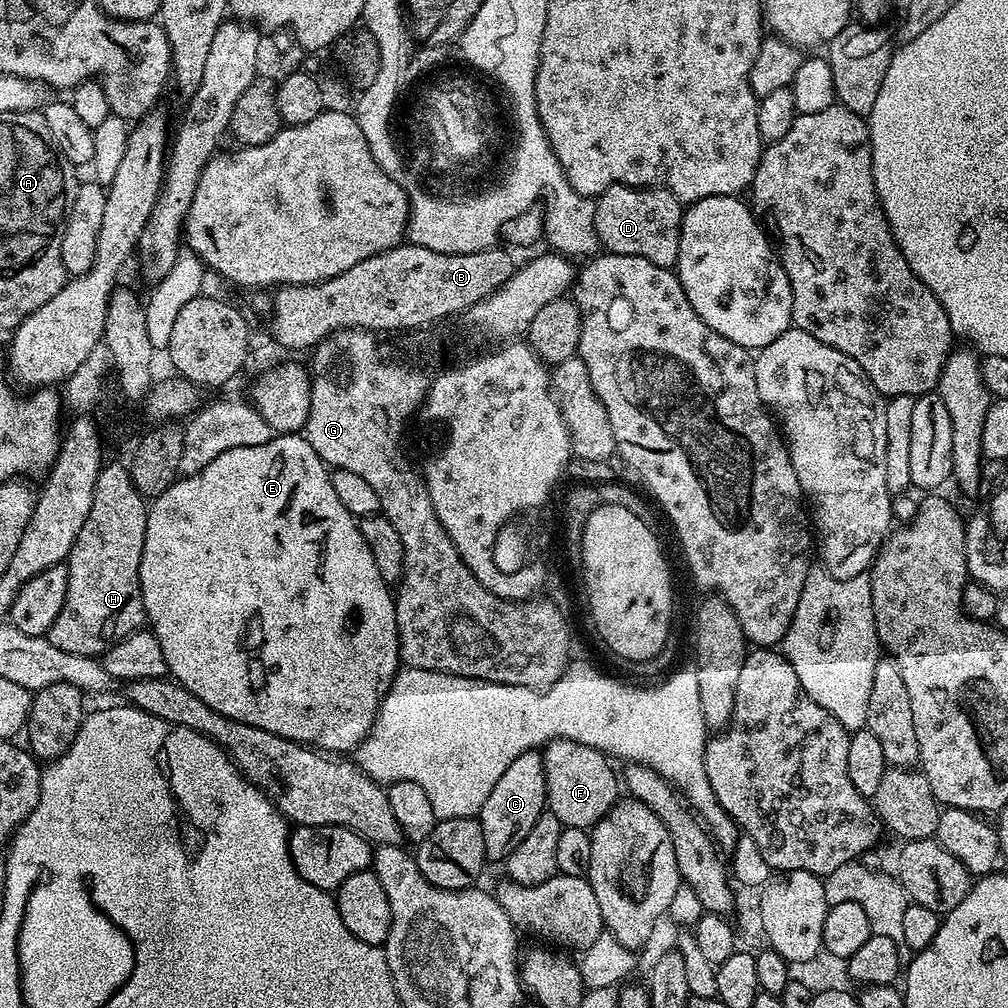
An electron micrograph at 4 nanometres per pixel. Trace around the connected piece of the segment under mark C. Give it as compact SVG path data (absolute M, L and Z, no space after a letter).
M533 750L526 754L518 754L514 762L498 778L494 790L490 790L490 798L486 798L478 819L482 826L482 838L486 841L488 860L507 861L509 854L530 834L534 822L546 810L548 795L546 794L546 770L544 758L539 751Z

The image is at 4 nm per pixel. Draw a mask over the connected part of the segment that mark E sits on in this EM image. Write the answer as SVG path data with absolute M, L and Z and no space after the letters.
M273 438L262 442L262 446L238 446L234 450L226 450L226 454L218 454L218 458L214 458L214 462L210 462L210 466L198 470L198 474L180 476L166 491L155 497L151 501L146 518L146 542L142 542L140 585L142 586L146 624L158 638L158 646L162 646L162 654L166 658L168 676L171 679L186 686L186 690L190 690L190 694L194 694L194 698L202 698L202 702L206 702L206 706L210 706L210 710L218 710L218 714L226 714L226 718L237 720L243 724L253 724L270 734L281 736L287 740L295 740L298 744L311 746L313 749L323 750L328 754L340 754L336 752L348 751L351 753L360 747L361 742L368 737L372 723L376 721L381 700L388 693L388 687L394 682L397 672L402 667L398 622L396 621L396 597L393 589L382 578L382 574L378 570L378 562L374 562L374 554L370 554L370 546L366 546L366 538L362 538L362 530L357 517L352 516L350 510L346 510L346 506L342 506L338 494L334 494L332 473L328 465L313 448L308 446L307 440L303 438Z

